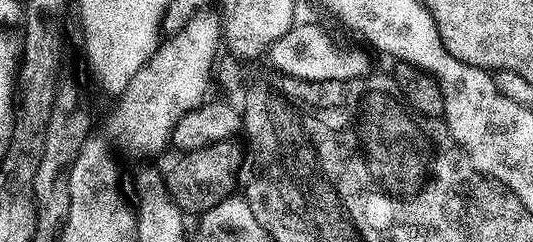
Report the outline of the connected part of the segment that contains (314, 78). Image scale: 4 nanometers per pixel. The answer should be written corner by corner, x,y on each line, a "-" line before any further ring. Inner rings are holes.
296,22
287,30
285,37
273,41
265,53
265,60
272,72
288,75
294,79
304,79
307,83
321,81
347,81
361,79
372,70
371,61
365,55
350,55
347,51
338,51
334,43
315,23

